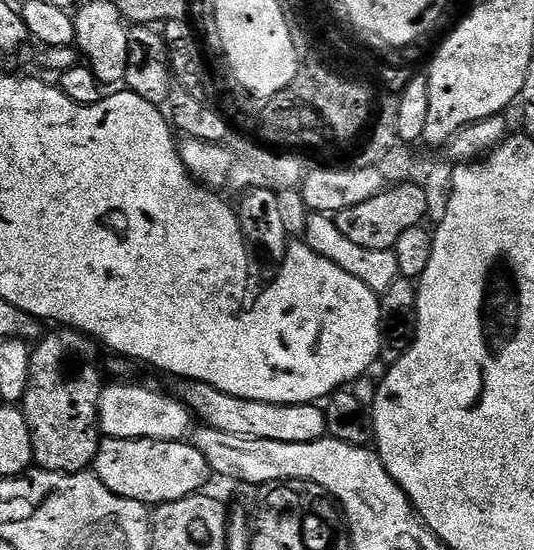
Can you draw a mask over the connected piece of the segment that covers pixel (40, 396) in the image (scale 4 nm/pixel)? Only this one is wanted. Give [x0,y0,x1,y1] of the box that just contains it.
[23,329,103,473]

